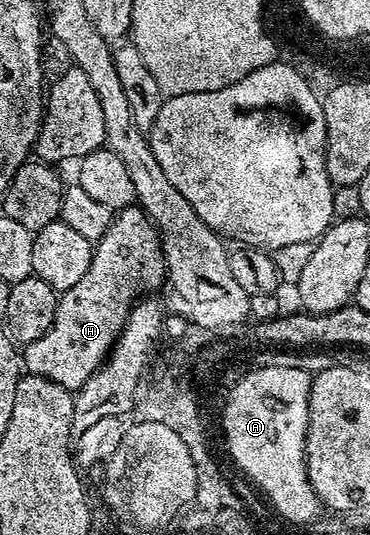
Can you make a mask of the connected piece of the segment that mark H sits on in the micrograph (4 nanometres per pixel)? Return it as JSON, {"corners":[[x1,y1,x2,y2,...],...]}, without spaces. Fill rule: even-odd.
{"corners":[[132,207,130,209,118,210,118,213,112,220,109,231,105,233,100,241,94,242,93,248,95,250,95,254,89,263,89,271,85,271,85,279,81,279,81,283,77,283,77,287,62,290,53,327,50,329,50,331,48,331,48,333,46,333,45,336,42,336,41,339,37,339,36,341,28,341,22,346,21,361,25,366,26,372,30,374,30,376,48,377,49,380,51,380,53,383,57,383,61,387,65,387,66,389,72,391,78,391,87,384,90,378,94,376,99,369,103,368,104,362,107,360,111,350,115,346,115,342,118,341,123,330,127,328,127,322,133,310,136,308,137,302,140,300,138,297,141,296,142,293,149,292,150,289,157,288,158,285,163,281,163,253,161,250,159,250,159,233,154,229,153,226,151,226,151,224,153,224,152,218,148,216,148,214,144,212,142,208]]}

